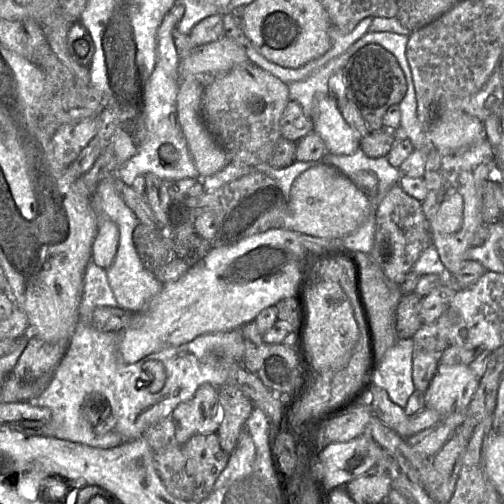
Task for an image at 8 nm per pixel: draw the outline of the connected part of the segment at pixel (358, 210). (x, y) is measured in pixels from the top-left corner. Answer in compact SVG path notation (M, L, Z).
M317 163L294 181L281 228L309 236L340 239L354 232L372 209L370 198L348 176L335 166Z

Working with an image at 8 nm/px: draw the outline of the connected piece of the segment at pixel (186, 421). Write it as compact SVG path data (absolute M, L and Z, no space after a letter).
M203 384L190 400L180 403L171 414L178 443L184 445L196 434L216 433L221 415L218 388Z

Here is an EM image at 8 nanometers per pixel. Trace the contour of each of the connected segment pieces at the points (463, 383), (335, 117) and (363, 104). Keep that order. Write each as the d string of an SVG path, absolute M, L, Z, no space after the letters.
M439 364L437 371L424 392L425 408L439 412L443 418L468 407L480 379L469 365Z
M331 94L321 96L317 107L314 132L323 139L330 154L351 155L360 148L362 139L346 122Z
M370 42L354 50L343 69L347 97L360 110L369 130L385 128L383 117L388 108L399 104L407 90L406 79L396 55L384 45Z

